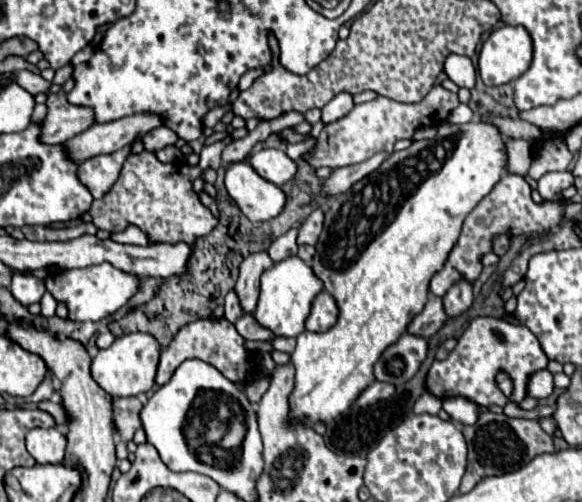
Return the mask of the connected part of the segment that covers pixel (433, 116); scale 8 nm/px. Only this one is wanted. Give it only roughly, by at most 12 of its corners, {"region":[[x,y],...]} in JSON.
{"region":[[458,95],[388,97],[324,125],[304,159],[346,167],[444,123]]}

